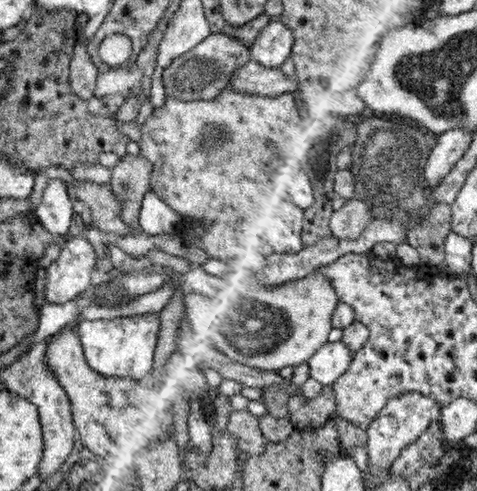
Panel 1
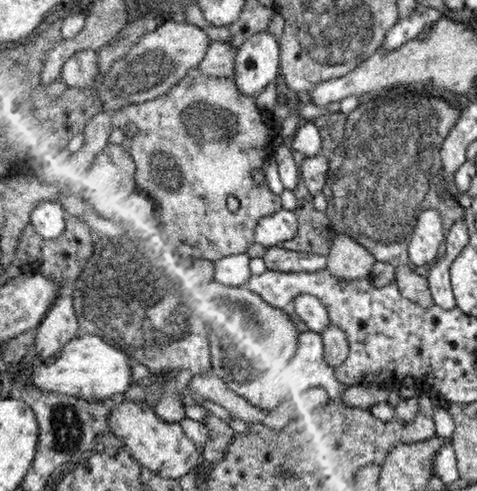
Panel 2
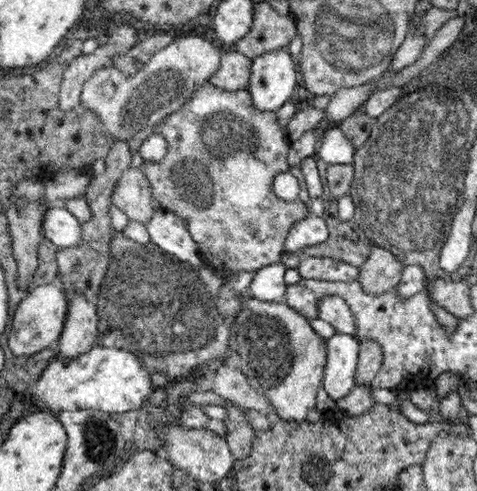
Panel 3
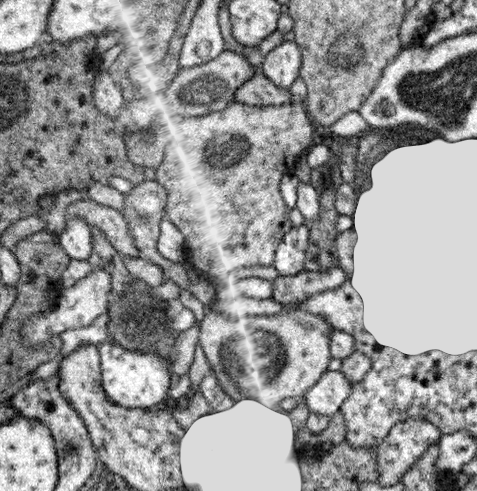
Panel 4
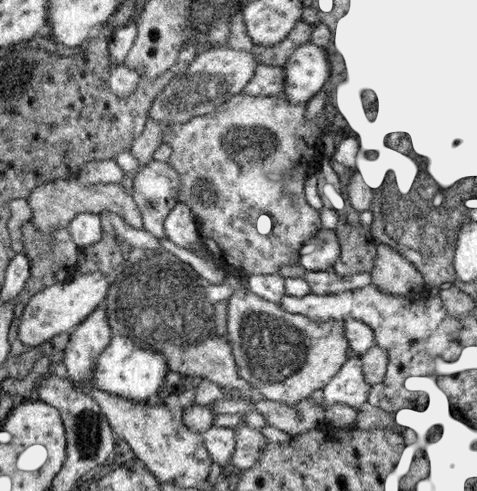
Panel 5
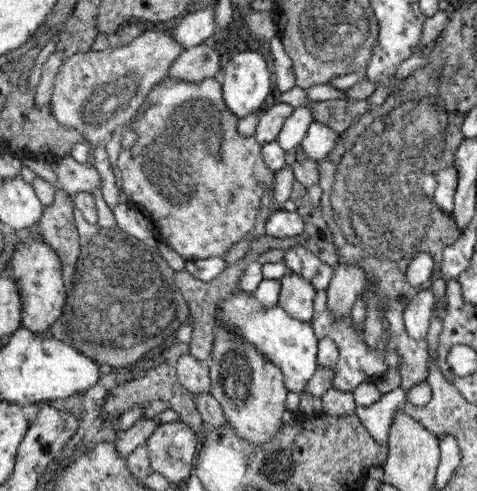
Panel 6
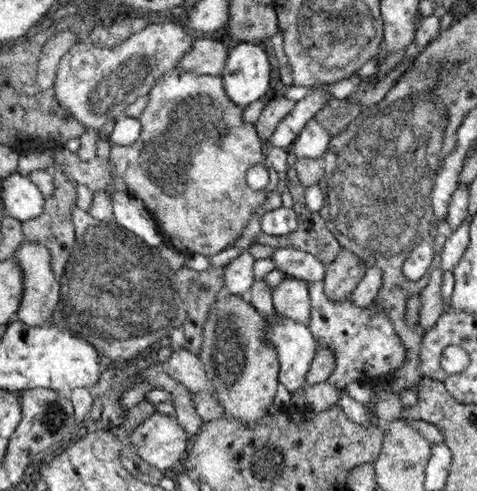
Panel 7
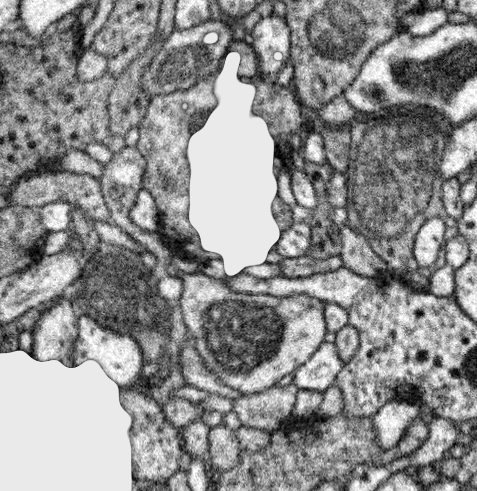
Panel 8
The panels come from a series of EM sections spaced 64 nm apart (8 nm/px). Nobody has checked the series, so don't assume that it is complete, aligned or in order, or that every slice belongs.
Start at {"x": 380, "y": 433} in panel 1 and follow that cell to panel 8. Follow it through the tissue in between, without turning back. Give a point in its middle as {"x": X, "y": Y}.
{"x": 389, "y": 426}

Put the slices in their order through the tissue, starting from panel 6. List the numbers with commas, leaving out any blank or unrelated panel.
6, 7, 3, 2, 5, 8, 4, 1

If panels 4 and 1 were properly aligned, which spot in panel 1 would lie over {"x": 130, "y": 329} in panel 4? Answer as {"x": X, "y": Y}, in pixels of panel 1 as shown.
{"x": 110, "y": 305}

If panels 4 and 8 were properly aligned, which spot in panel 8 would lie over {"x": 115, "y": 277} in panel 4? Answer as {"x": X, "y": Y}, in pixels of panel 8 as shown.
{"x": 93, "y": 246}

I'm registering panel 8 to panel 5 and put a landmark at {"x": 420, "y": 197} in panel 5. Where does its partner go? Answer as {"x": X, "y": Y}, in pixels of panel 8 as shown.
{"x": 385, "y": 194}

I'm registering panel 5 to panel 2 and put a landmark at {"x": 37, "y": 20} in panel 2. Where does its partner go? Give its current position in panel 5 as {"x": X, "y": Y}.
{"x": 87, "y": 33}

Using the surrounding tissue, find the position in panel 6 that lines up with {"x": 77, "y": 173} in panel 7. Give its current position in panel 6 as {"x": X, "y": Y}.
{"x": 81, "y": 182}

